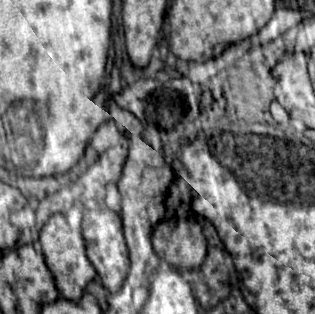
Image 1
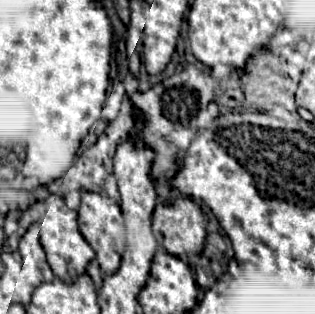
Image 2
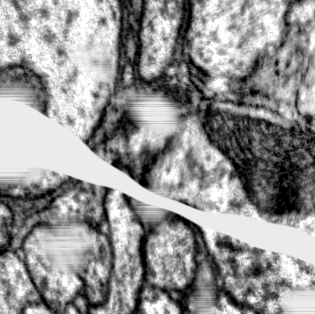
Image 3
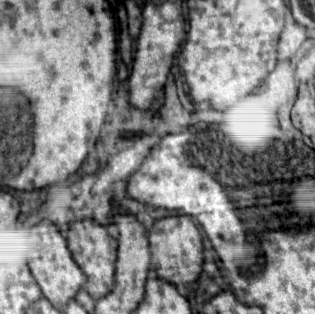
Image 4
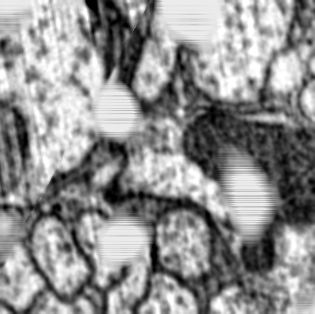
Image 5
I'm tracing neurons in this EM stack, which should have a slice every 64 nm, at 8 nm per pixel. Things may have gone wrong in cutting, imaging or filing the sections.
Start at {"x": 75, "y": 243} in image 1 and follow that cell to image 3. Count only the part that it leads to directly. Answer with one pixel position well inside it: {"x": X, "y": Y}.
{"x": 57, "y": 282}

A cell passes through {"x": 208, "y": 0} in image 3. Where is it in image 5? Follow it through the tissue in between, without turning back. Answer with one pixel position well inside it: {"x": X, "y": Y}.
{"x": 239, "y": 28}

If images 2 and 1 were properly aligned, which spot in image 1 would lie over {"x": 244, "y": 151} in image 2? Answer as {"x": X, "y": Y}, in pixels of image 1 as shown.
{"x": 225, "y": 155}

